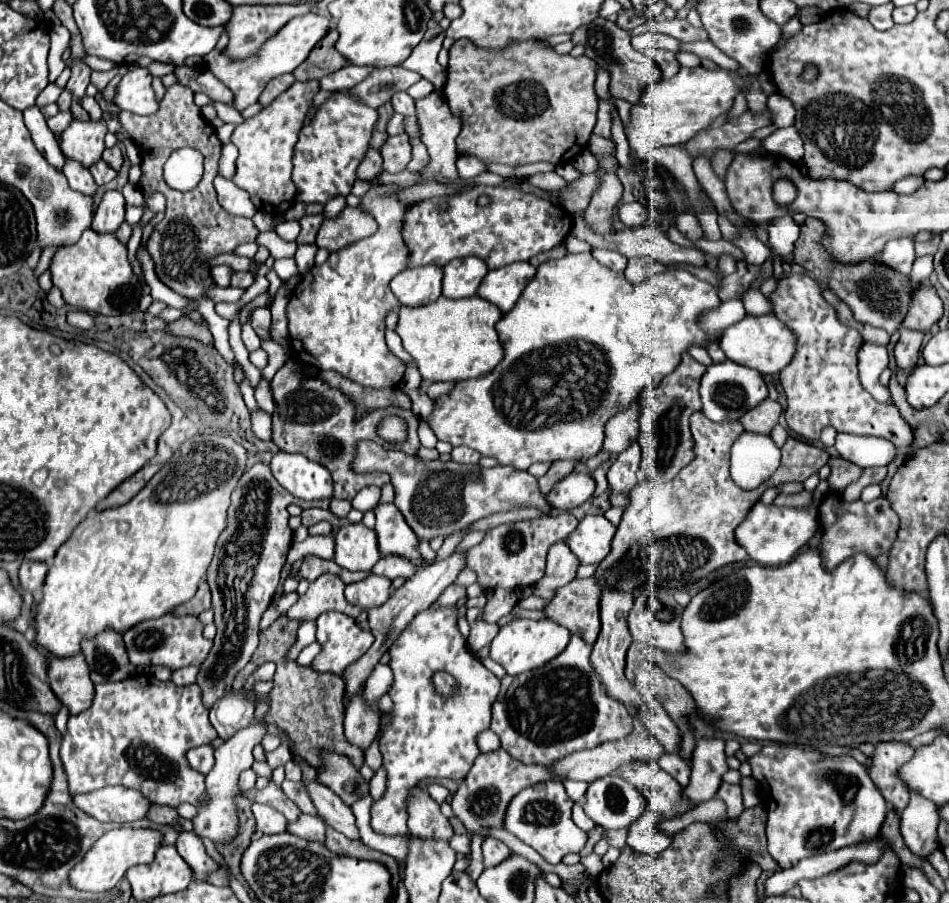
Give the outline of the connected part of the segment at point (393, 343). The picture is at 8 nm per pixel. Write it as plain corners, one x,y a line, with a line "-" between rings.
386,328
385,330
385,340
389,350
396,355
401,361
404,363
414,364
414,360
410,355
404,351
401,343
401,339
395,331
389,330

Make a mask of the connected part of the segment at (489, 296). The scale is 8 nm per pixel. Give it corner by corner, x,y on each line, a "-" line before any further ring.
514,263
502,269
488,271
486,279
478,289
478,295
494,303
502,313
508,313
518,301
528,281
534,277
534,273
536,269
530,263

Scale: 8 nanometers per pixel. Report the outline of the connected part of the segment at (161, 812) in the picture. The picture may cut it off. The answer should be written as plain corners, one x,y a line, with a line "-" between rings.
152,805
148,819
154,823
162,823
162,825
176,825
178,821
178,811
174,807
164,807
164,805

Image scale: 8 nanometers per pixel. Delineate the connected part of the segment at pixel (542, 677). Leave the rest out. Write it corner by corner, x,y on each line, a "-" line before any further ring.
572,635
568,647
544,667
502,679
500,695
492,703
490,729
514,759
526,765
554,765
574,751
592,749
634,731
634,719
626,707
602,691
602,681
590,663
590,651
592,647
580,635

